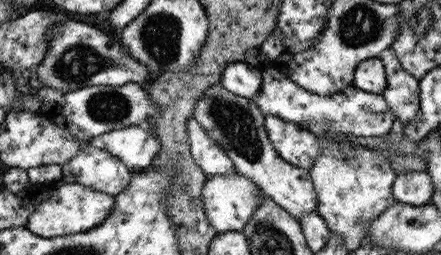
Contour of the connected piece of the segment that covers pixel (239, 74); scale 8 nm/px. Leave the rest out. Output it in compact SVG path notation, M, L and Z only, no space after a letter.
M246 62L230 63L224 67L219 82L228 91L240 97L251 99L259 96L262 68L248 65Z

